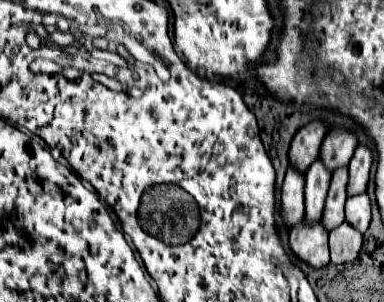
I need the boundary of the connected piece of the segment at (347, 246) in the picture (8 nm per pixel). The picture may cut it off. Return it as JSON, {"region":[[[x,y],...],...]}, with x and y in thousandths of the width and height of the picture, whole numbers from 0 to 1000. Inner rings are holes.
{"region":[[[893,732],[883,752],[857,765],[857,825],[862,825],[862,871],[898,877],[924,864],[940,825],[940,772],[909,738]]]}

